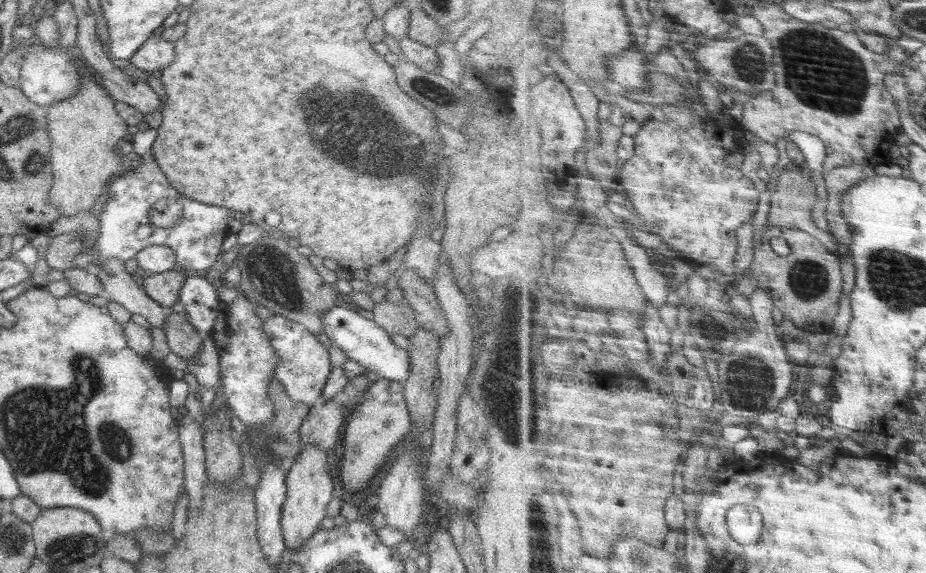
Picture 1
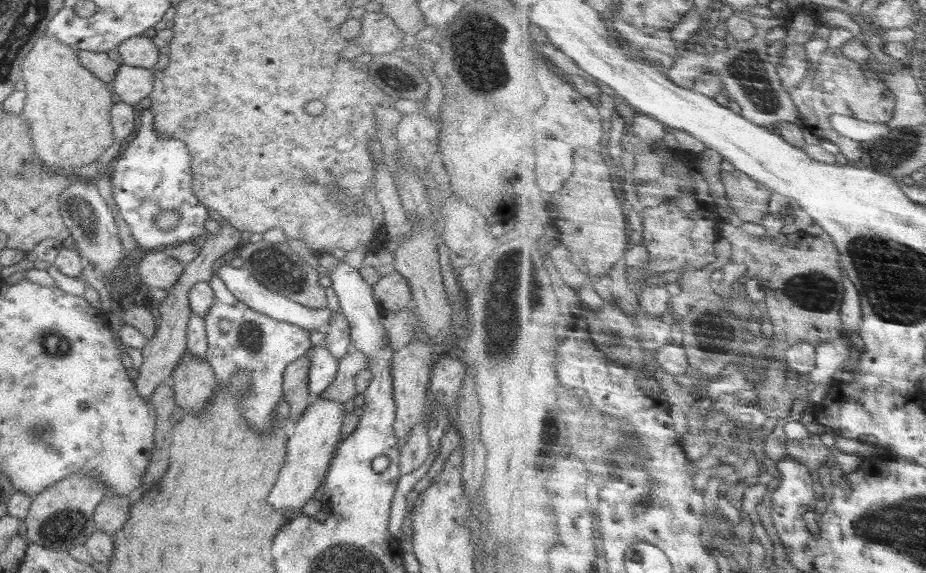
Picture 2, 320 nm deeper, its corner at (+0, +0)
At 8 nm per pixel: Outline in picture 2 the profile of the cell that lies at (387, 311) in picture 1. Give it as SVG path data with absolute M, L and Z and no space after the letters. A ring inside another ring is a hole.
M396 270L380 277L373 286L373 295L380 307L392 312L412 310L416 305L408 281Z

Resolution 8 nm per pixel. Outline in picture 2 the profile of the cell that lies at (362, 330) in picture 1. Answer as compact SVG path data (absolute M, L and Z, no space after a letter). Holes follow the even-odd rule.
M221 261L217 264L213 274L216 274L218 278L221 278L226 285L226 288L234 294L234 296L247 304L248 307L273 318L274 320L284 321L300 328L305 328L307 331L317 330L321 333L325 333L329 327L330 319L333 312L327 307L314 309L308 308L302 304L298 304L281 294L268 290L264 285L260 284L243 266L240 268L234 268L229 265L228 261Z

